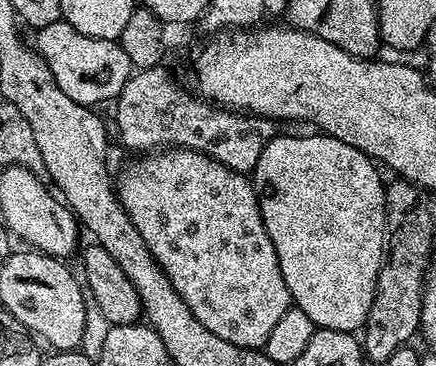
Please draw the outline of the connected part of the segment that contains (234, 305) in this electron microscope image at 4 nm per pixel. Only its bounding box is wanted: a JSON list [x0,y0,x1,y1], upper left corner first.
[115,147,291,350]

